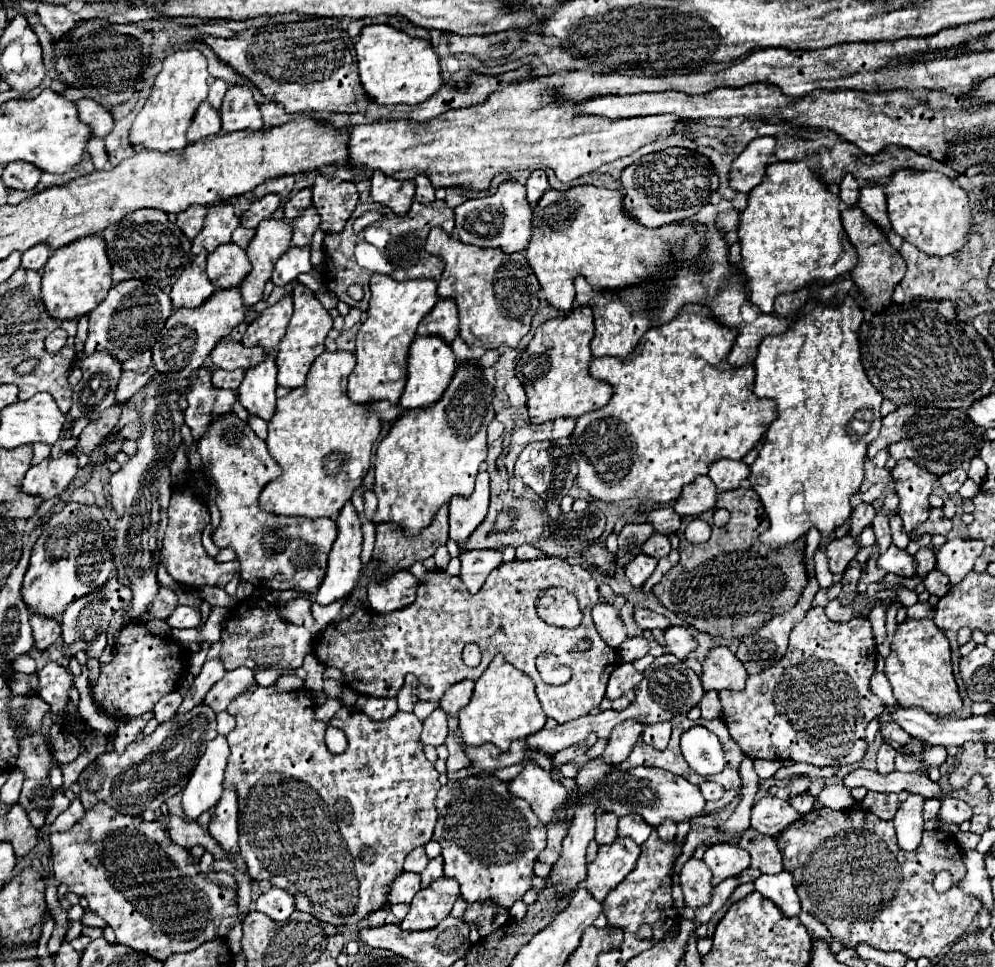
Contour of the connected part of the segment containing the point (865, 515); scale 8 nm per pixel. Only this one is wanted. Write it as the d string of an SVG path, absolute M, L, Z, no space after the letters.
M869 503L857 505L853 509L853 513L851 513L851 529L849 529L849 535L851 537L859 537L861 531L871 525L873 517L875 517L875 507L873 505L869 505Z

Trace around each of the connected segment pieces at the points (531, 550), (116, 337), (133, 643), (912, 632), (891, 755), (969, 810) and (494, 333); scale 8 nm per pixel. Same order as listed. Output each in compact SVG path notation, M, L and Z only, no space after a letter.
M521 545L519 549L517 549L517 561L529 561L529 559L537 559L537 557L543 557L543 553L537 549L537 547L533 547L533 545Z
M135 279L117 283L115 287L111 287L107 299L89 315L89 337L85 343L85 355L107 351L111 357L123 363L137 353L151 351L171 311L171 299L159 287Z
M145 623L127 625L119 635L115 659L109 665L101 667L101 675L91 687L95 703L115 719L119 719L121 715L133 717L151 711L163 695L177 689L179 679L185 671L187 655L183 653L183 649L168 649L167 646L165 639L149 633Z
M905 619L897 627L891 653L885 659L885 675L889 677L895 699L901 707L921 707L937 717L945 717L961 709L961 697L951 669L949 641L933 619Z
M883 743L881 749L879 749L879 753L877 753L877 771L883 773L883 775L891 773L893 771L893 759L895 759L895 755L897 755L897 751L891 745Z
M945 797L941 801L941 811L939 811L939 819L943 823L956 823L960 825L963 821L971 821L973 817L973 807L969 807L965 801L955 799L955 797Z
M433 227L425 245L425 251L439 255L445 261L445 271L439 281L437 295L441 299L453 299L459 309L459 321L461 321L461 333L459 337L471 347L475 341L481 341L481 347L487 349L499 349L503 345L515 349L521 337L525 337L531 329L531 319L539 305L539 281L529 267L525 253L511 253L505 255L499 249L479 249L475 245L465 245L453 237L449 237L441 227Z

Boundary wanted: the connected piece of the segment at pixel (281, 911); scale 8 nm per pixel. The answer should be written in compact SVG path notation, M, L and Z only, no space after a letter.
M273 887L255 901L255 907L275 921L285 921L295 911L295 897L279 887Z

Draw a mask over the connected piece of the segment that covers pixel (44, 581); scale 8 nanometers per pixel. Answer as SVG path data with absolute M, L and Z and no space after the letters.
M67 503L61 513L49 519L31 553L31 565L21 587L25 605L37 615L59 619L71 601L81 599L107 583L113 569L111 541L111 527L99 507Z

